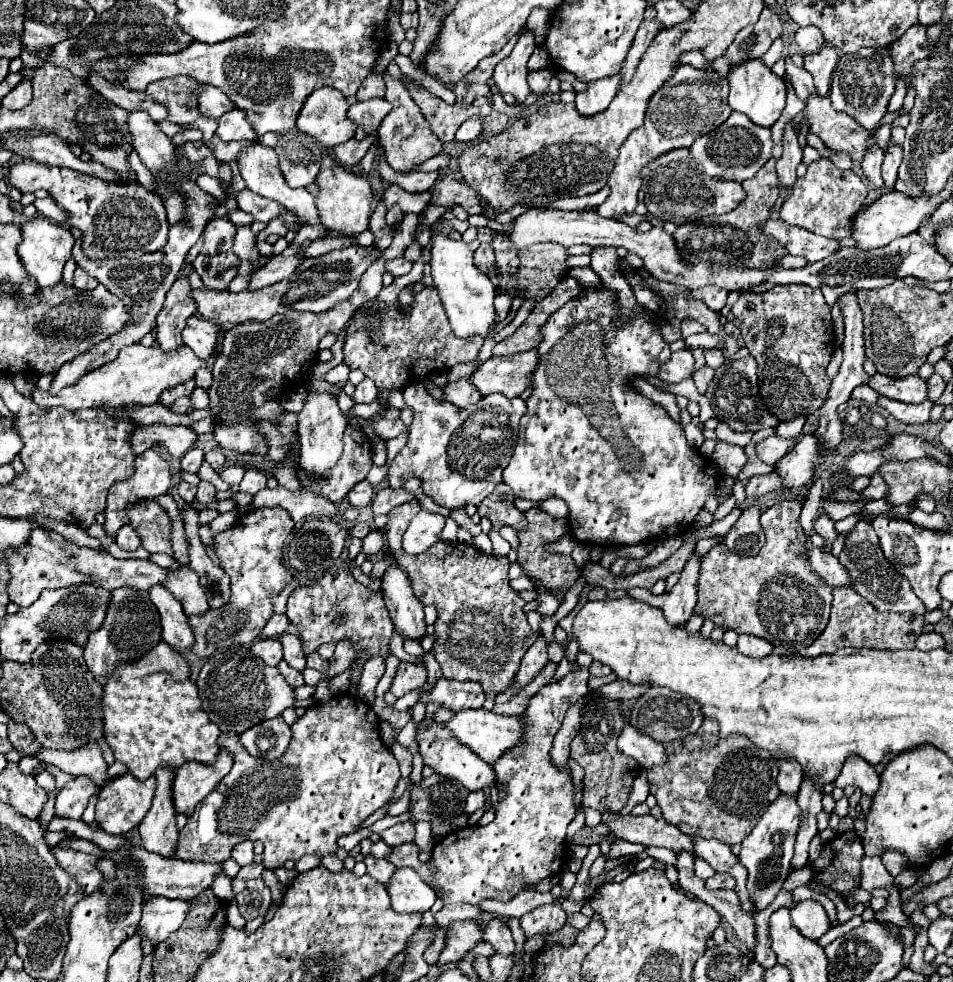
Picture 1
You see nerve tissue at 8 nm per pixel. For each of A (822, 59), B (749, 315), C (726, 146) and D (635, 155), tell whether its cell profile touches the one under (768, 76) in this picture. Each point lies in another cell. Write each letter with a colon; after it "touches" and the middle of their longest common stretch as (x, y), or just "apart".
A: apart
B: apart
C: touches (751, 120)
D: touches (727, 95)

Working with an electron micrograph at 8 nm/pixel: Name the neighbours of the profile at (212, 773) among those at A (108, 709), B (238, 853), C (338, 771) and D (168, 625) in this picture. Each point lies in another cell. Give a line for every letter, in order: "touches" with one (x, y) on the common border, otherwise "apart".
A: touches (200, 762)
B: apart
C: touches (219, 782)
D: apart

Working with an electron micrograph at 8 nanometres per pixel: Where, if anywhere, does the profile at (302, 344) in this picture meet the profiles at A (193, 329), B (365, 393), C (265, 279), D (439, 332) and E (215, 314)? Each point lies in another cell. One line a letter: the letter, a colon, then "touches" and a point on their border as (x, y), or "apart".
A: touches (219, 341)
B: apart
C: apart
D: touches (362, 305)
E: touches (306, 311)

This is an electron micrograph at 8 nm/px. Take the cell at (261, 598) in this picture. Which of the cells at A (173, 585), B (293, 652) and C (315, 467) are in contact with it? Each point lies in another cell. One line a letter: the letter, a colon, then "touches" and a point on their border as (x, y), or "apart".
A: touches (200, 613)
B: apart
C: apart

